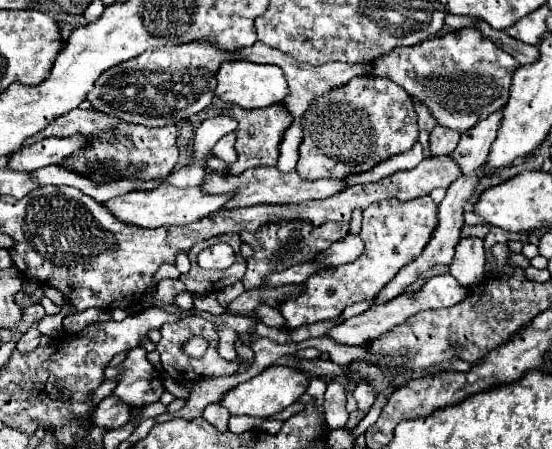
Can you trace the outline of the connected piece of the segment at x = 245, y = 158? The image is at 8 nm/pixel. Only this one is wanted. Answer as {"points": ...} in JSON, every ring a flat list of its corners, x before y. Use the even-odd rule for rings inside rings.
{"points":[[270,105,270,107,262,107,262,109,250,109,250,111,240,109,240,107,230,107,228,111,224,111,224,115,238,121,238,129,234,131,236,133,234,149,238,153,238,159,236,159,236,163,232,163,226,169,228,175,240,175,246,169,254,169,254,167,262,167,262,165,266,165,266,167,276,165,282,133,292,123,292,117,288,115,288,111,282,105]]}

